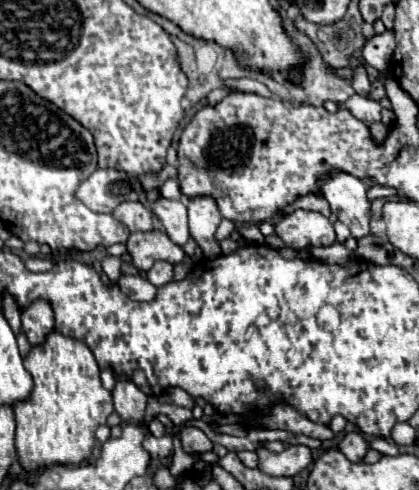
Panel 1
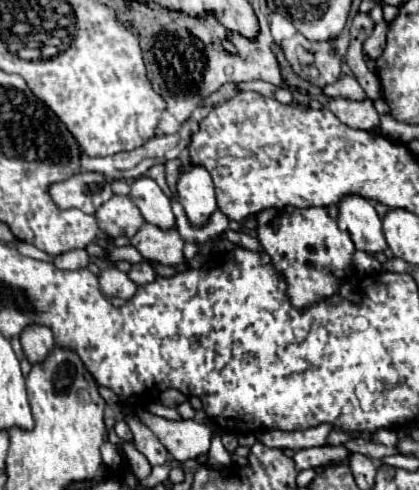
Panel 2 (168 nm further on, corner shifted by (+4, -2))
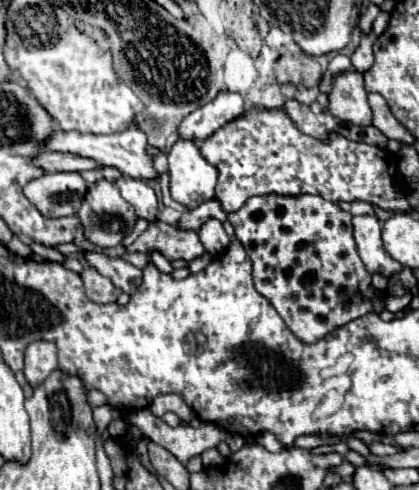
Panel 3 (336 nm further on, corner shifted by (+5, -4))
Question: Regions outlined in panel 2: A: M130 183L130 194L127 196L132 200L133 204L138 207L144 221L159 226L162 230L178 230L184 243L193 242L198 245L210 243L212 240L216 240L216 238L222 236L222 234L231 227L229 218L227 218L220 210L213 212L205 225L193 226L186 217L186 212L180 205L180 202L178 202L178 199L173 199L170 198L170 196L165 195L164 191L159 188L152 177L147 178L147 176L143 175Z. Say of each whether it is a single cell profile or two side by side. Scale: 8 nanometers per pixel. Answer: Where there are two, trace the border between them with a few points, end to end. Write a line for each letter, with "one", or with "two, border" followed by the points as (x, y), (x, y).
A: two, border (171, 198), (170, 206), (175, 219), (175, 228)

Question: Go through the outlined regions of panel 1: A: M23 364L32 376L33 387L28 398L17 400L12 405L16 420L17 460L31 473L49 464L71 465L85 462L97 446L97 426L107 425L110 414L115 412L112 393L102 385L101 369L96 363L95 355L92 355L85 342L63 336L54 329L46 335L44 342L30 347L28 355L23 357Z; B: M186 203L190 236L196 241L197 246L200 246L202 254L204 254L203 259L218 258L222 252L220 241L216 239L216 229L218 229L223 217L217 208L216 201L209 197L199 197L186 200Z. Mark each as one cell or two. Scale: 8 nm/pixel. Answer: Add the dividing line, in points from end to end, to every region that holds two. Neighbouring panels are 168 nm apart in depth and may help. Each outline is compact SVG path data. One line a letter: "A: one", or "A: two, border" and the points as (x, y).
A: one
B: one

